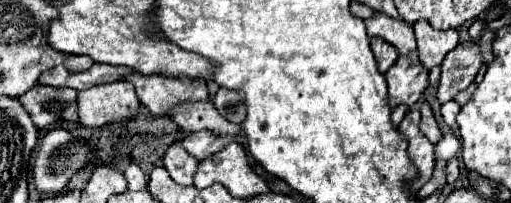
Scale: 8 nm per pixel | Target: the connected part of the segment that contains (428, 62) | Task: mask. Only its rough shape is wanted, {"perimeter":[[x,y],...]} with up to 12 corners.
{"perimeter":[[425,20],[415,28],[419,60],[439,66],[459,42],[457,30],[435,30]]}

